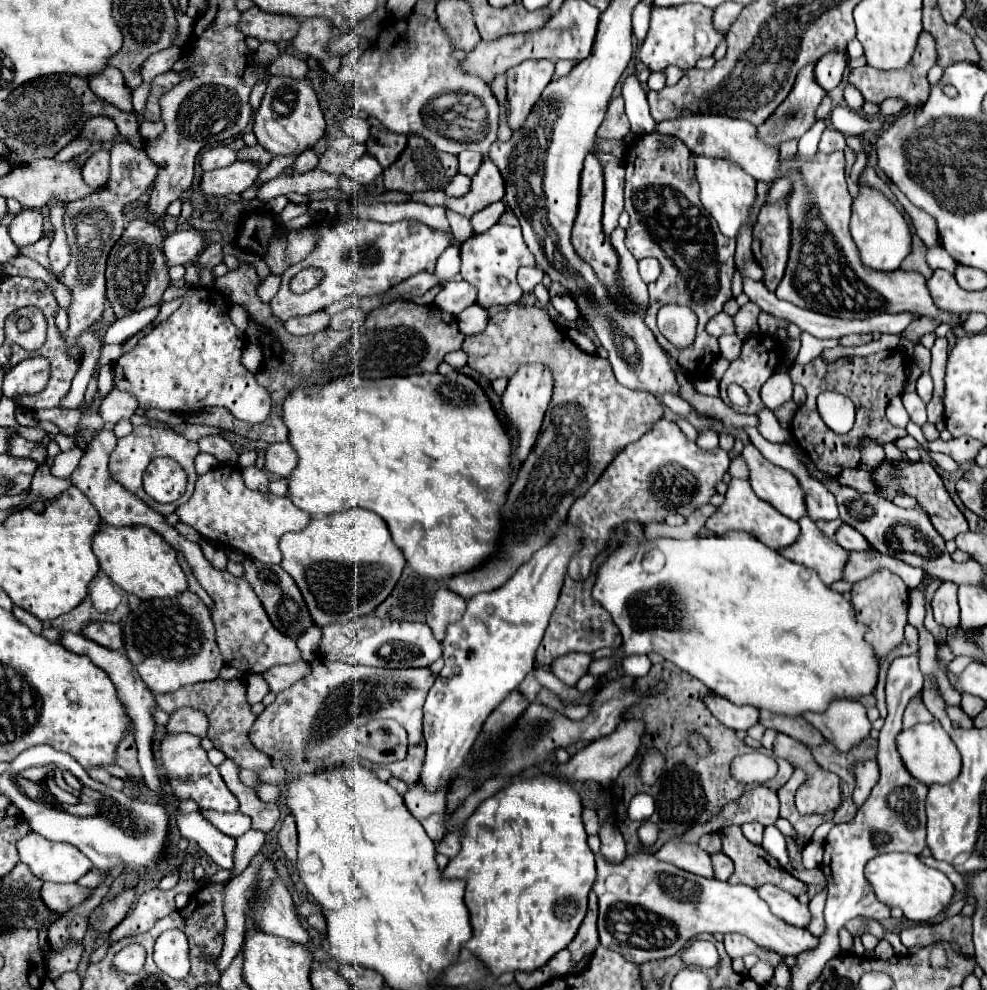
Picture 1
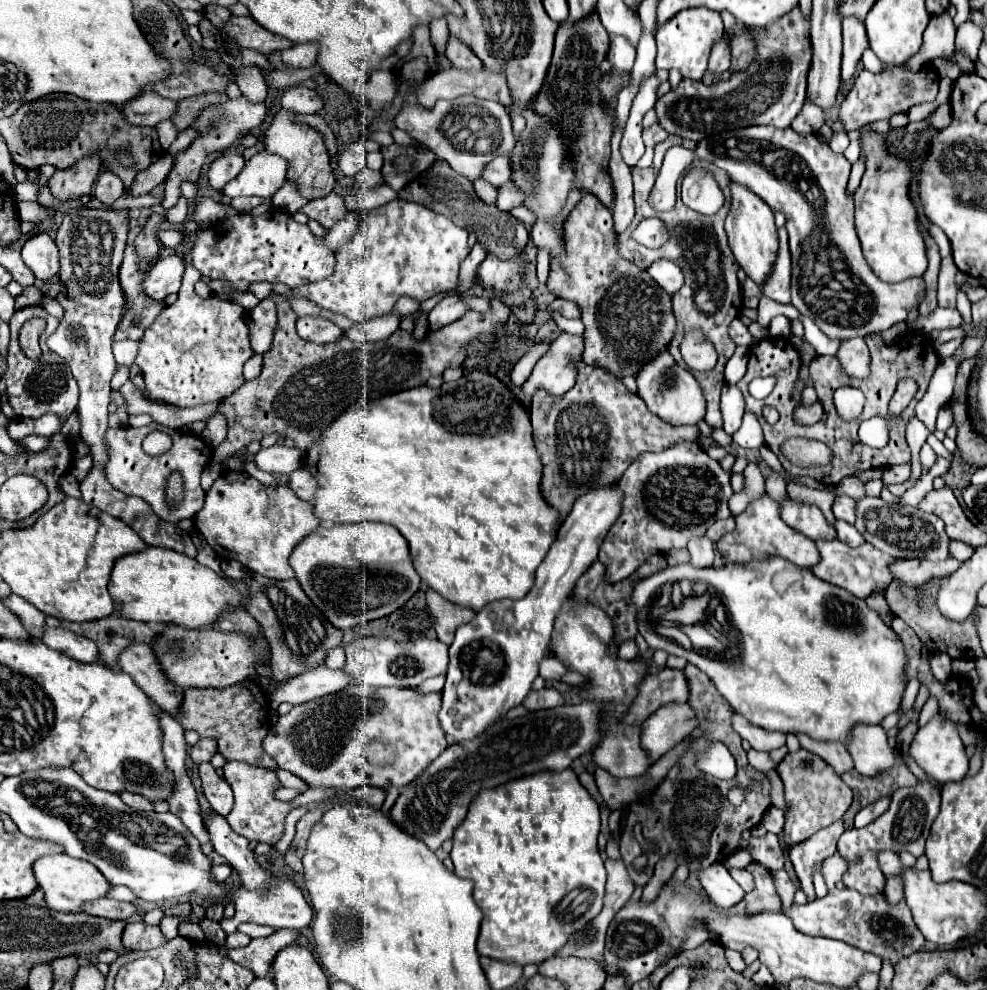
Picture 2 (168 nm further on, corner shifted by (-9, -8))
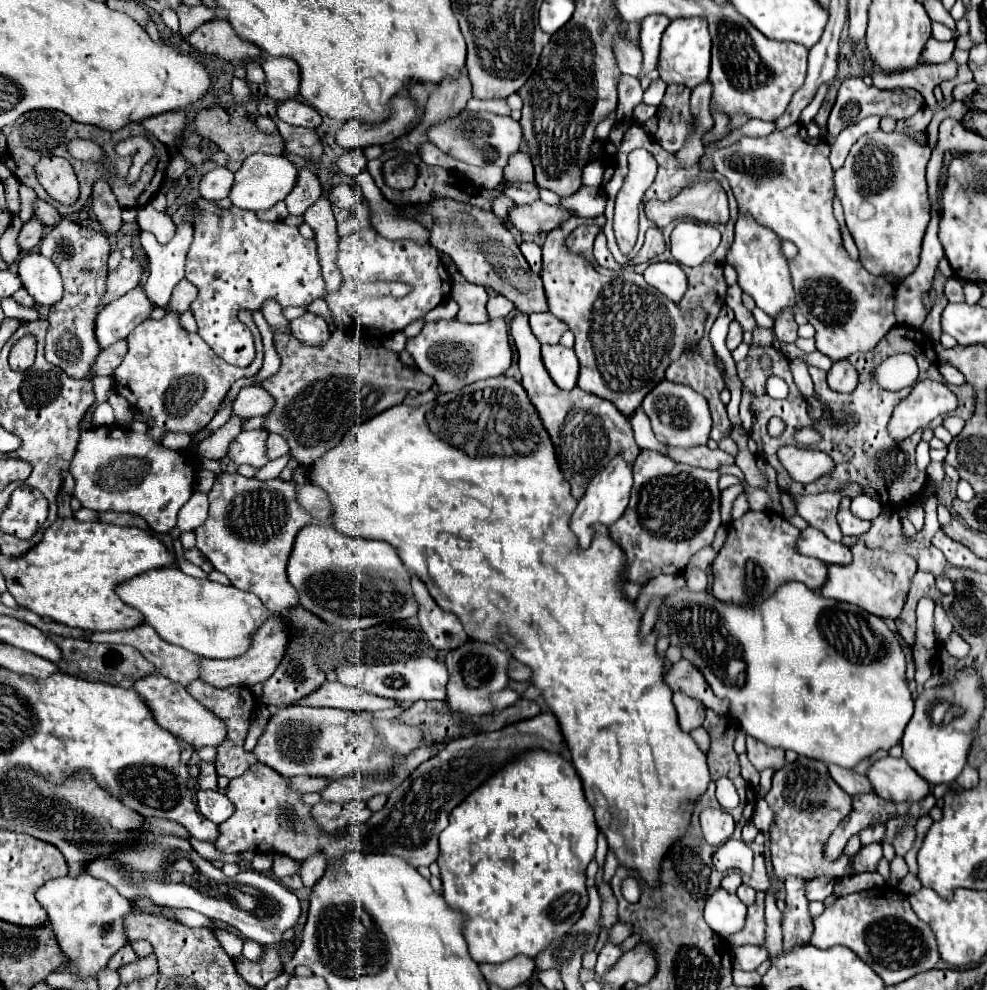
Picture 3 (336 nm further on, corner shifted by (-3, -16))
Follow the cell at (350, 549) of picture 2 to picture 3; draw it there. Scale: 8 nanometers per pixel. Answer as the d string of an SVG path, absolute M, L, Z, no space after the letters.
M308 524L304 526L294 542L294 550L288 560L288 580L300 596L302 608L324 620L334 630L360 630L380 622L406 620L416 616L418 602L410 588L410 572L386 542L350 538L334 530L332 524Z

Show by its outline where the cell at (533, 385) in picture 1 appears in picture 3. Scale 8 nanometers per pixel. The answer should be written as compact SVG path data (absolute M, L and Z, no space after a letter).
M544 344L542 346L544 366L550 372L552 380L562 390L572 390L578 380L578 358L572 348L564 348L560 344Z

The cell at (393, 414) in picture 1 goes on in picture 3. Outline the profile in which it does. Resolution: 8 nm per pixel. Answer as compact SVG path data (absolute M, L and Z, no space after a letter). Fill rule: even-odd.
M496 376L496 378L488 378L464 386L460 392L454 394L438 394L434 402L424 404L420 408L410 408L406 404L400 404L398 408L388 408L386 412L374 416L372 420L348 430L342 442L338 444L338 448L326 452L320 460L316 460L310 466L310 470L312 470L310 482L328 492L328 498L334 506L334 514L330 522L338 532L392 544L400 560L404 562L404 566L412 574L418 574L420 580L428 586L436 604L460 618L470 640L486 640L490 644L496 644L500 650L508 650L518 662L526 664L532 670L530 684L542 692L546 706L552 710L552 714L556 716L562 728L562 736L572 754L572 764L582 778L586 800L596 808L596 822L602 834L606 836L608 848L614 852L620 866L640 872L640 878L646 882L646 886L650 888L658 886L660 866L666 852L670 850L672 844L676 844L684 836L690 824L692 810L710 784L706 754L698 748L692 736L682 732L678 726L678 714L672 704L672 690L664 682L664 658L660 658L656 652L658 632L652 630L644 638L640 636L642 614L638 612L636 602L632 602L622 594L622 582L626 582L626 578L622 576L626 568L624 550L618 548L618 544L610 538L608 528L602 524L596 524L590 548L586 550L578 548L576 534L570 530L570 516L578 500L574 500L570 492L570 484L564 480L550 434L546 432L522 384L516 378ZM504 634L514 636L516 646L506 646L504 642L500 642Z

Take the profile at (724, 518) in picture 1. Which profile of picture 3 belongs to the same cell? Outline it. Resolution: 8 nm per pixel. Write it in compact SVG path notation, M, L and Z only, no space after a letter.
M748 510L742 518L730 522L726 544L714 560L714 598L724 604L760 604L772 596L778 586L792 580L804 582L810 590L820 590L826 582L828 568L820 560L798 554L798 536L800 530L772 510Z

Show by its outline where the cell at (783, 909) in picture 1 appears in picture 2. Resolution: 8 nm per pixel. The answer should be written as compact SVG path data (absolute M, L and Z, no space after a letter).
M832 890L824 898L816 898L814 902L806 902L800 906L792 904L784 910L784 914L802 934L836 938L864 952L874 952L880 958L888 958L892 964L912 952L922 950L924 944L924 936L916 928L910 908L904 902L890 906L884 896L880 896L880 900L872 900L872 896L860 896L852 890Z

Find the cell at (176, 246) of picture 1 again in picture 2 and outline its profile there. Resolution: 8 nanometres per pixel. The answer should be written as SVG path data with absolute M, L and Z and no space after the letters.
M166 254L156 262L144 280L144 292L154 300L164 300L170 292L180 290L180 280L184 274L184 260L178 254Z

